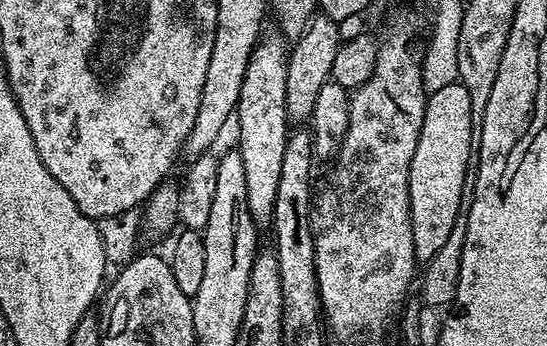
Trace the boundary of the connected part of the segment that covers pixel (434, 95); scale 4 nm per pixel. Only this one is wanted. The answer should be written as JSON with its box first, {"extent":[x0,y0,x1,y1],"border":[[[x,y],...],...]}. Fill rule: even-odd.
{"extent":[409,81,475,265],"border":[[[458,81],[432,90],[428,94],[425,120],[421,127],[417,148],[413,153],[409,173],[410,222],[413,223],[414,255],[418,264],[426,265],[441,251],[442,247],[445,247],[445,242],[449,239],[456,219],[461,215],[467,189],[465,183],[467,181],[468,184],[469,181],[474,147],[475,118],[472,115],[469,91]]]}

